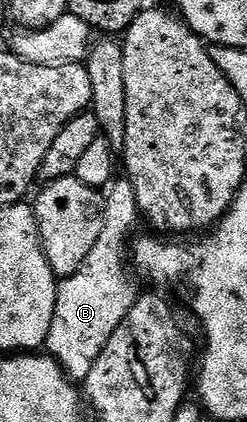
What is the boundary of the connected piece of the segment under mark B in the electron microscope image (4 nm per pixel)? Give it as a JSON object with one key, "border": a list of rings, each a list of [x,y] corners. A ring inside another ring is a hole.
{"border":[[[129,178],[120,179],[109,188],[110,196],[105,196],[102,205],[104,229],[100,229],[100,241],[88,253],[85,265],[59,282],[56,293],[56,313],[52,313],[52,329],[48,329],[45,350],[71,381],[85,381],[88,373],[92,373],[96,357],[100,357],[104,345],[108,345],[108,337],[116,333],[136,298],[135,276],[128,266],[128,244],[132,239],[130,230],[140,223],[140,212]]]}

